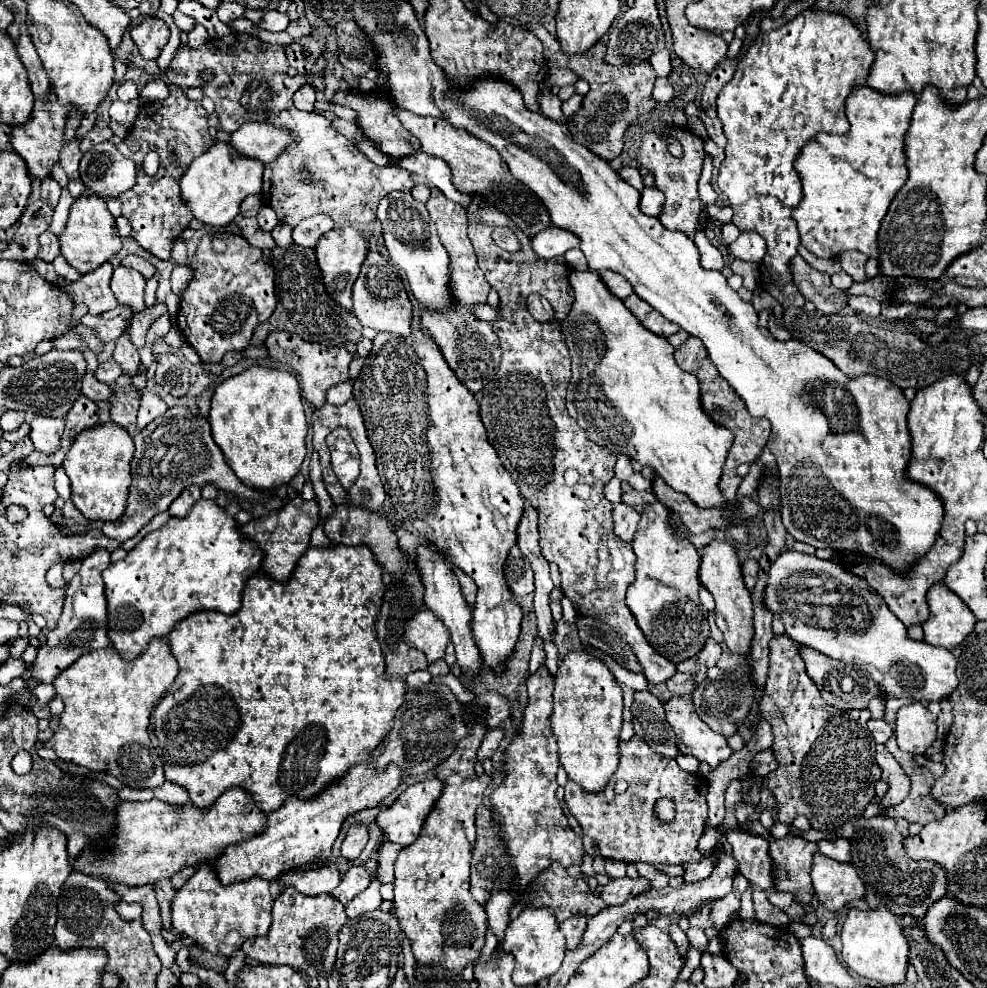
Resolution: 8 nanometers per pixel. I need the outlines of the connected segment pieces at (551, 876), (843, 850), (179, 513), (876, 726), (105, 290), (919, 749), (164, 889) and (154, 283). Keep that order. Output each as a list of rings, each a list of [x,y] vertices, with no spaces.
[[[552,863],[548,869],[544,869],[536,879],[530,881],[530,885],[526,889],[518,891],[518,897],[514,899],[514,903],[524,903],[524,907],[552,907],[556,921],[562,923],[574,915],[584,915],[584,917],[592,917],[596,913],[600,913],[604,907],[608,907],[600,895],[596,895],[590,889],[590,883],[584,879],[574,879],[566,873],[566,869],[560,863]]]
[[[844,837],[824,839],[824,841],[818,841],[818,853],[824,857],[830,857],[834,861],[848,863],[850,861],[850,843]]]
[[[186,487],[178,495],[178,499],[168,507],[168,515],[170,517],[184,517],[184,515],[188,515],[188,511],[196,503],[196,499],[200,499],[200,487]]]
[[[870,719],[868,731],[872,733],[872,737],[874,737],[876,743],[886,743],[894,735],[894,729],[884,719],[876,719],[876,721]]]
[[[104,263],[74,283],[68,283],[66,279],[62,279],[60,287],[64,291],[68,291],[68,295],[72,297],[74,303],[85,303],[90,314],[98,315],[118,306],[109,286],[112,271],[114,271],[112,265]]]
[[[922,703],[902,707],[896,719],[896,741],[902,751],[922,755],[936,741],[936,715]]]
[[[158,881],[156,883],[156,895],[158,895],[158,903],[160,903],[160,911],[162,911],[162,921],[164,921],[164,927],[168,931],[172,931],[174,935],[180,935],[176,933],[172,927],[170,927],[170,901],[172,901],[172,887],[170,887],[170,881]]]
[[[155,273],[146,282],[145,306],[147,307],[152,307],[156,302],[156,290],[158,287],[158,279],[159,279],[159,275]]]

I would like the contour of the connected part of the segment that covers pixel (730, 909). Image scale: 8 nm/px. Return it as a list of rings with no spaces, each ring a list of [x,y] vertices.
[[[733,890],[726,897],[722,897],[722,899],[712,903],[714,907],[712,907],[712,915],[710,917],[712,917],[716,929],[722,929],[722,927],[726,927],[730,923],[732,913],[740,909],[740,899],[740,893]]]

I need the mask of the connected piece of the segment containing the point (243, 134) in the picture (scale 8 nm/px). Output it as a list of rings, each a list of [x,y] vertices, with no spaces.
[[[244,123],[230,137],[230,145],[242,157],[260,159],[262,163],[274,161],[292,141],[294,137],[288,135],[288,131],[274,129],[268,123]]]

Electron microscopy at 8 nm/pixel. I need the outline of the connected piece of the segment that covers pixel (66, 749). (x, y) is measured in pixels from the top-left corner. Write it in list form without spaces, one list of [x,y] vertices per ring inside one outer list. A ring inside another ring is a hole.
[[[152,639],[148,649],[132,663],[120,659],[112,647],[82,655],[52,681],[56,693],[64,699],[64,711],[58,731],[44,747],[54,749],[60,761],[76,763],[90,771],[106,771],[130,789],[160,787],[166,777],[160,757],[150,747],[148,717],[176,675],[176,659],[166,639]]]

